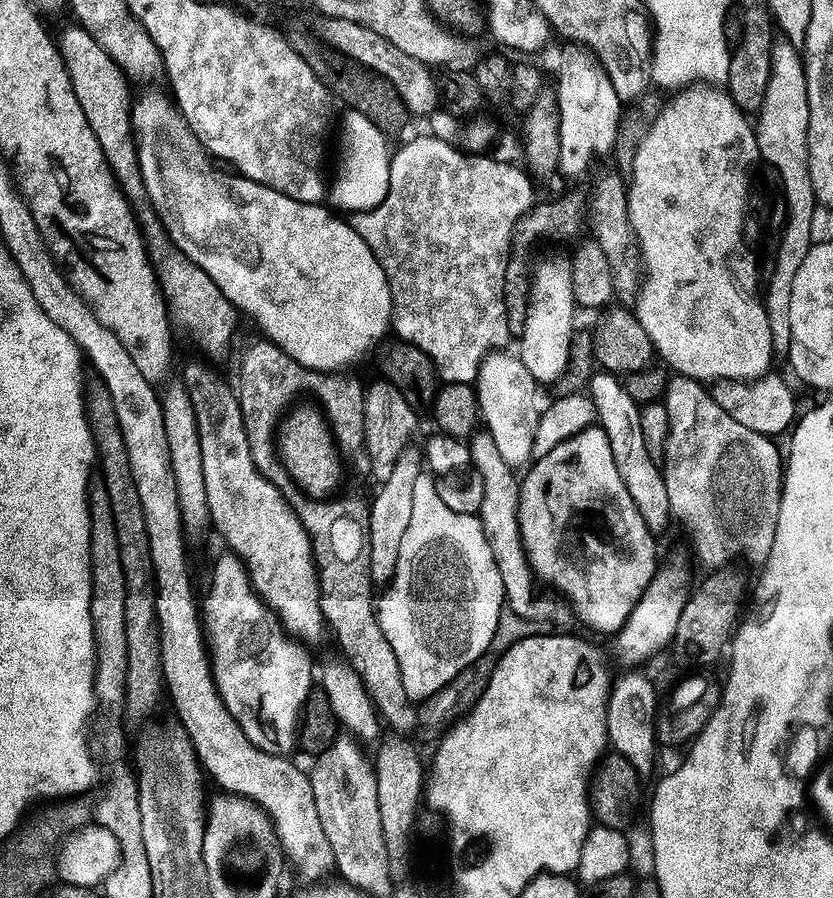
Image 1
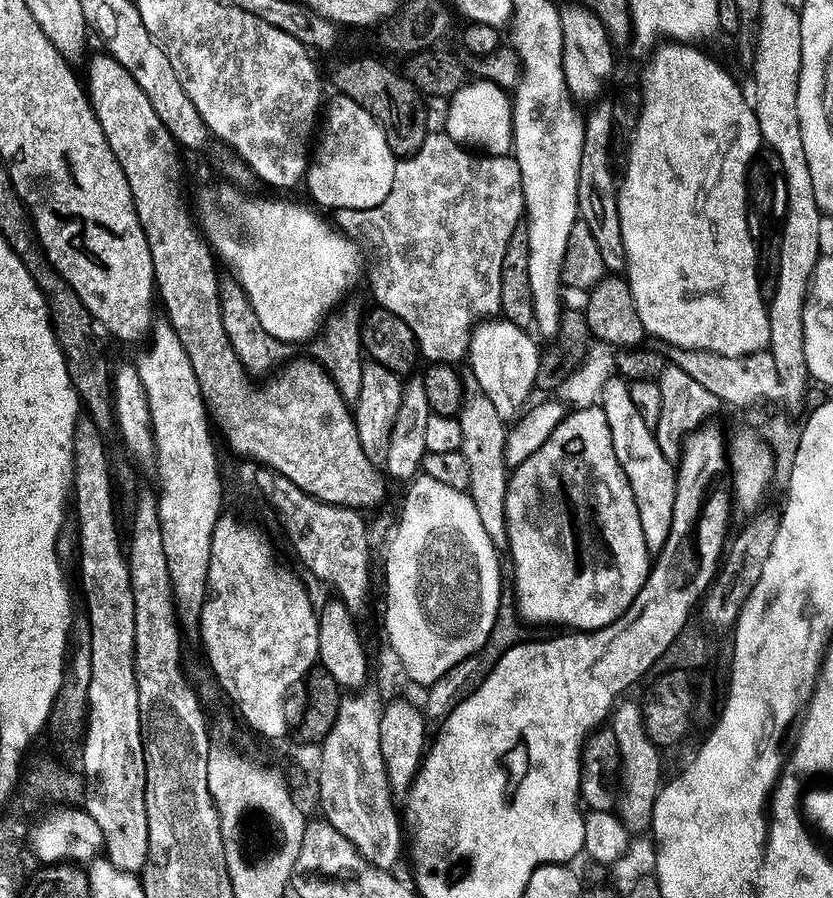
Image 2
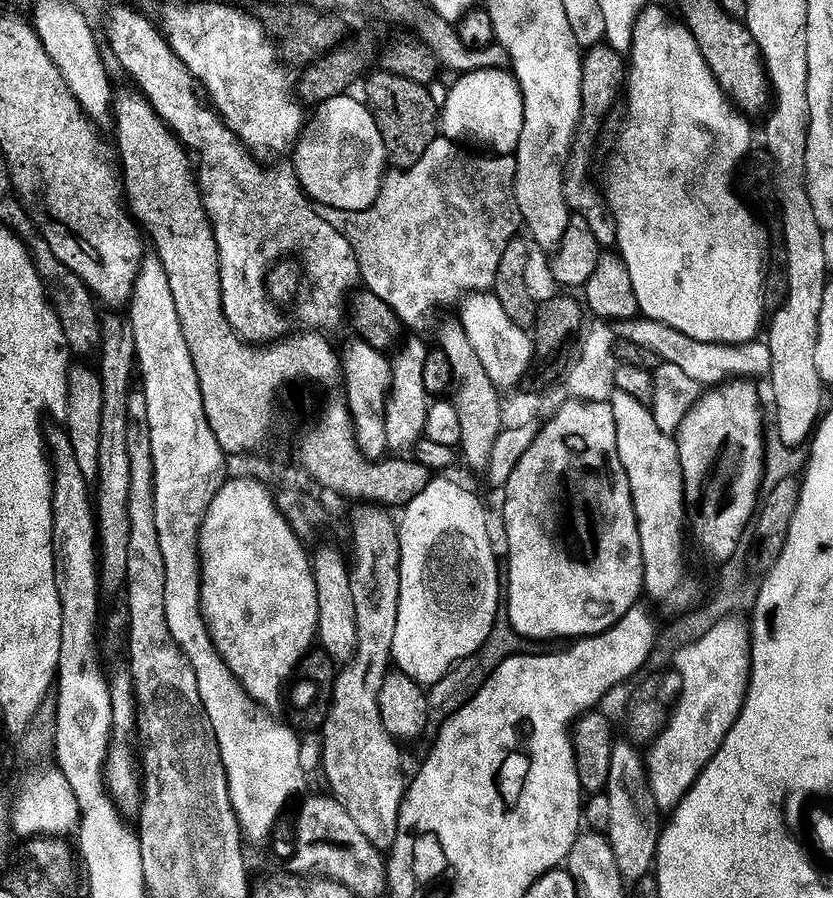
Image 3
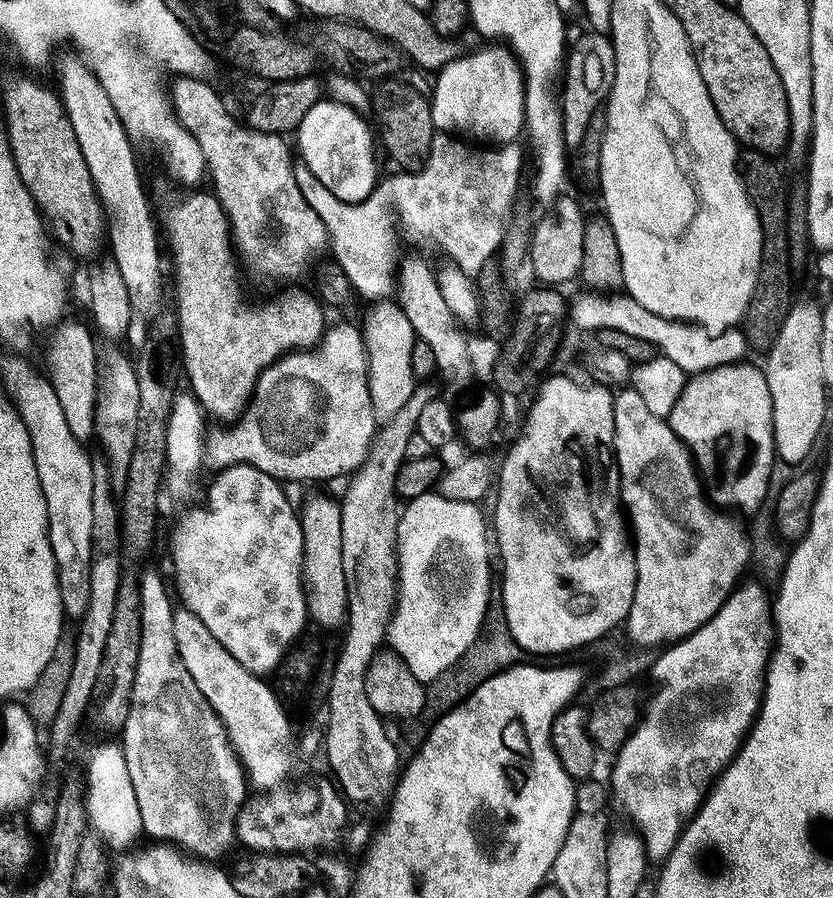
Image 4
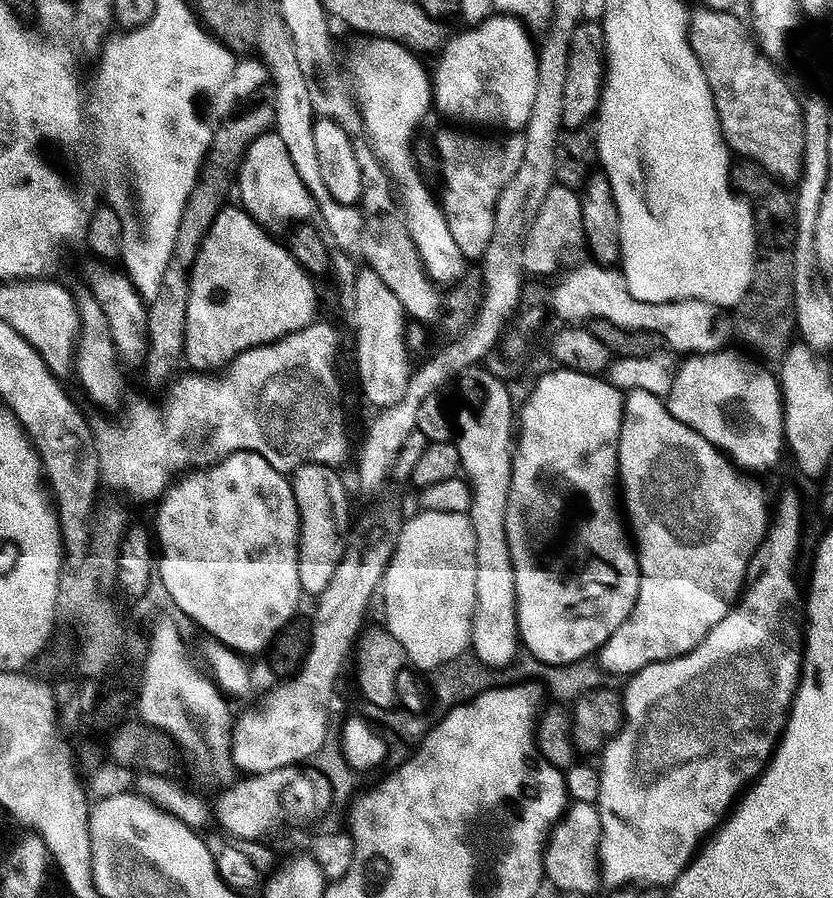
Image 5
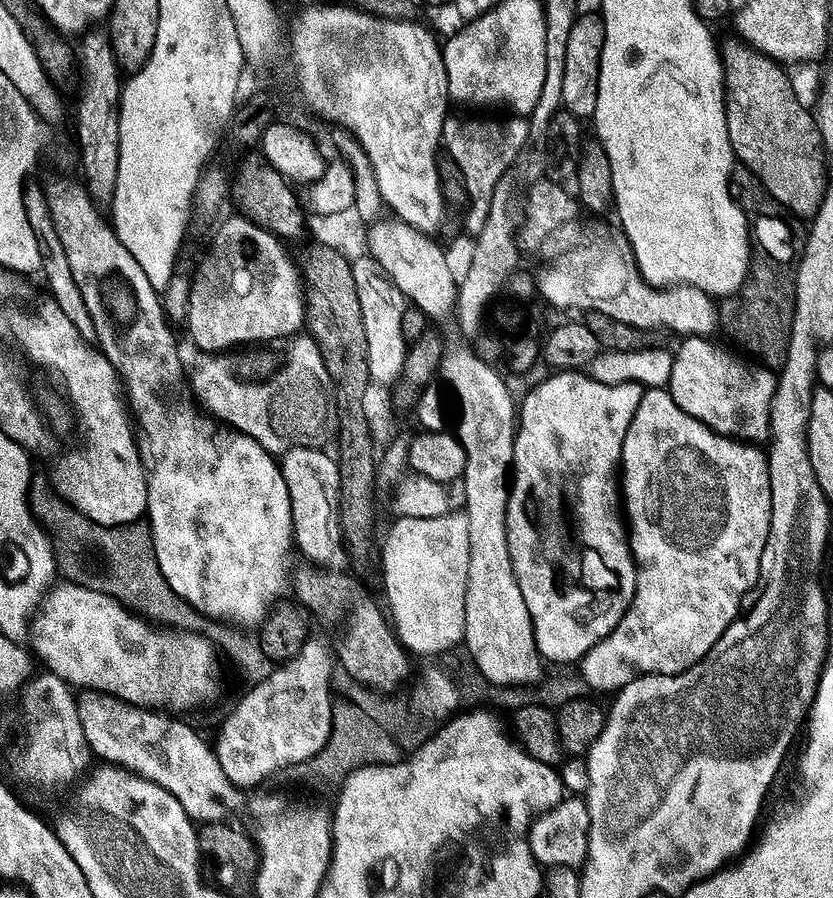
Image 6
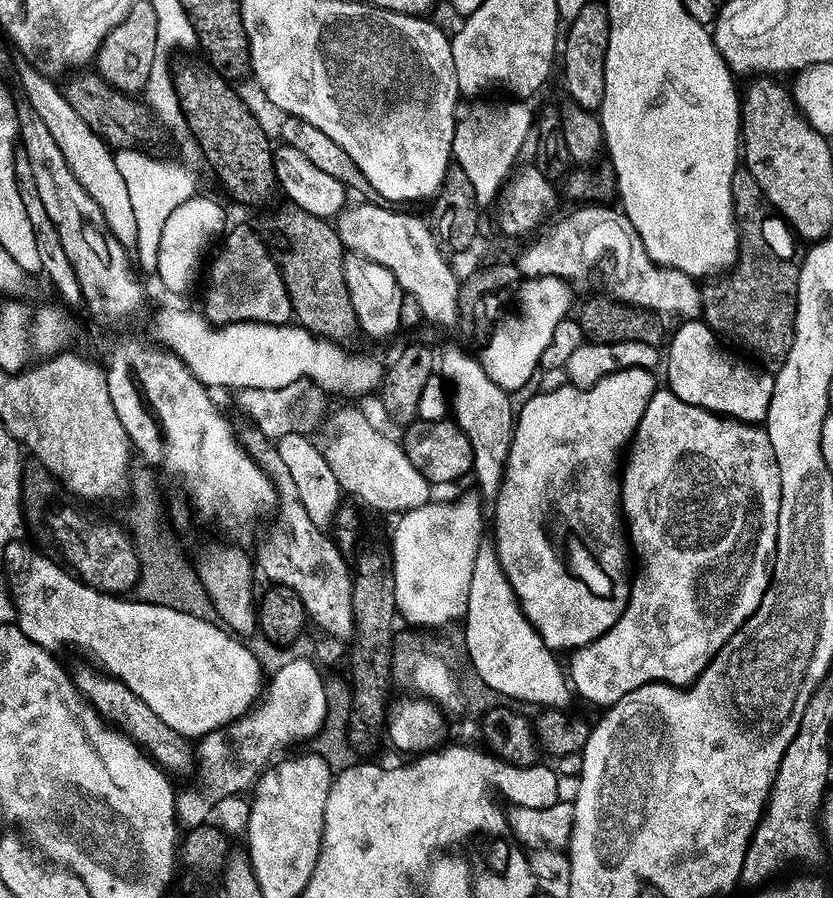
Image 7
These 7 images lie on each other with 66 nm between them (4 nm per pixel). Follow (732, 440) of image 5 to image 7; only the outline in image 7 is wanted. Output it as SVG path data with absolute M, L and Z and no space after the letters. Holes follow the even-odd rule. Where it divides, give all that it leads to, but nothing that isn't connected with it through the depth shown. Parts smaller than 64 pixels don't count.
M688 318L681 324L684 325L671 333L671 343L666 348L667 387L670 391L682 398L682 402L705 408L718 416L743 420L746 424L754 425L767 421L770 398L774 394L775 375L768 370L756 373L744 364L735 364L720 349L720 344L716 341L719 340L717 333L703 319Z

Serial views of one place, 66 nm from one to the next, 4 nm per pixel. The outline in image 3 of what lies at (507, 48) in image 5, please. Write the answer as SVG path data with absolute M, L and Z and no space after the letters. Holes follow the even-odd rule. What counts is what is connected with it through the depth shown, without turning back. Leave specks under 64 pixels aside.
M502 68L474 69L461 72L448 88L444 104L438 108L439 135L449 140L464 142L467 136L473 136L484 144L489 144L496 154L512 154L522 134L522 94L515 76Z

